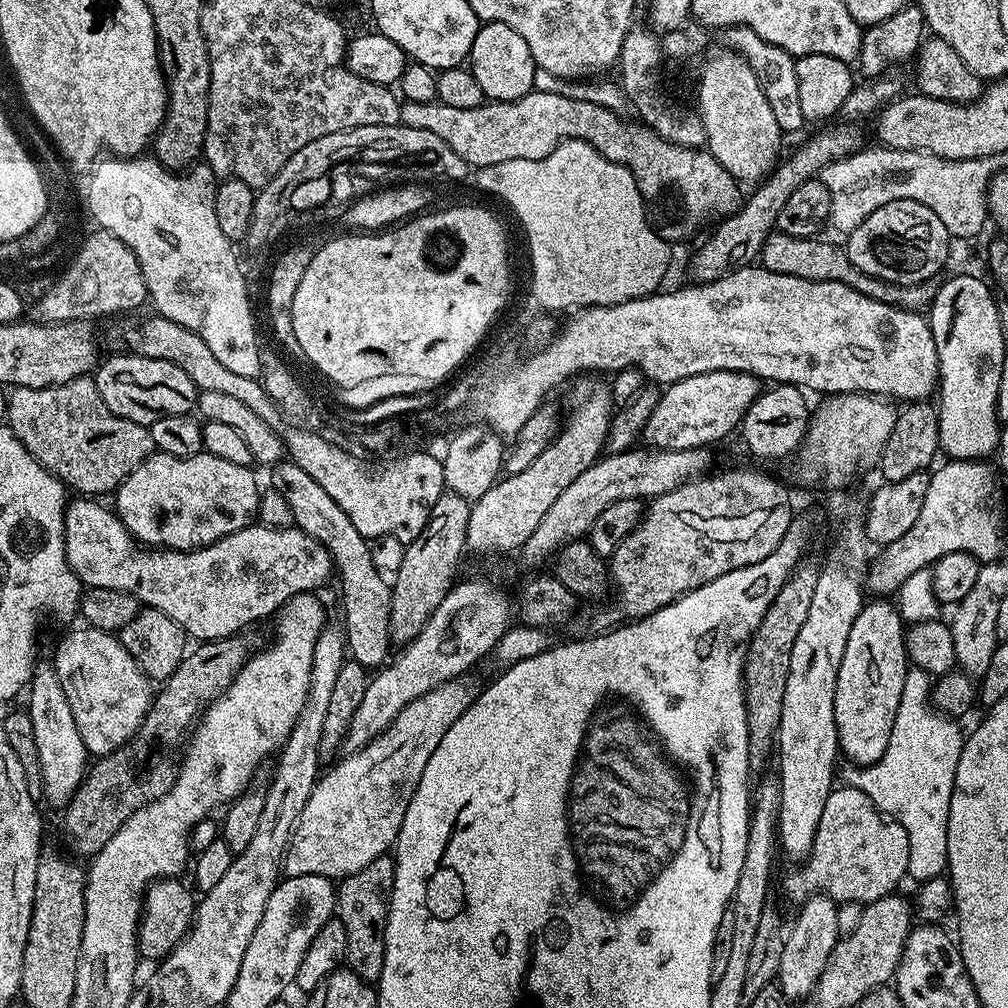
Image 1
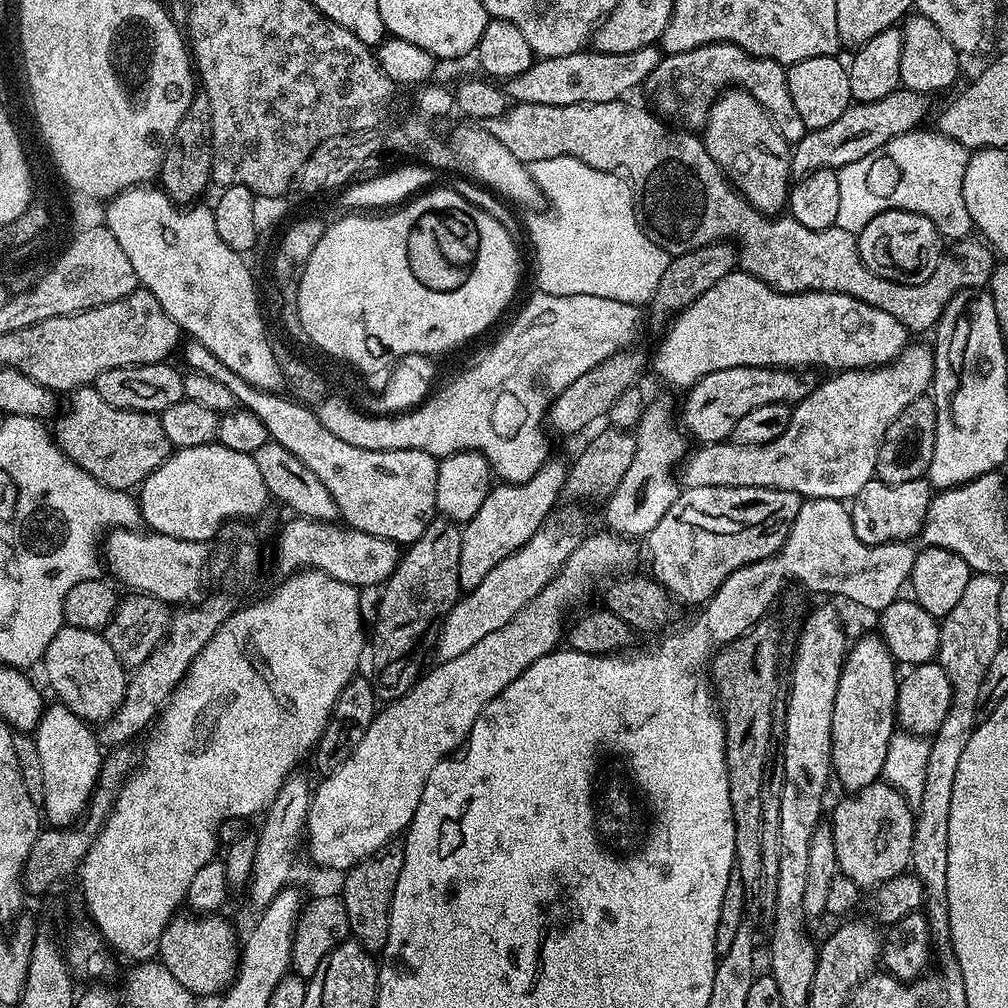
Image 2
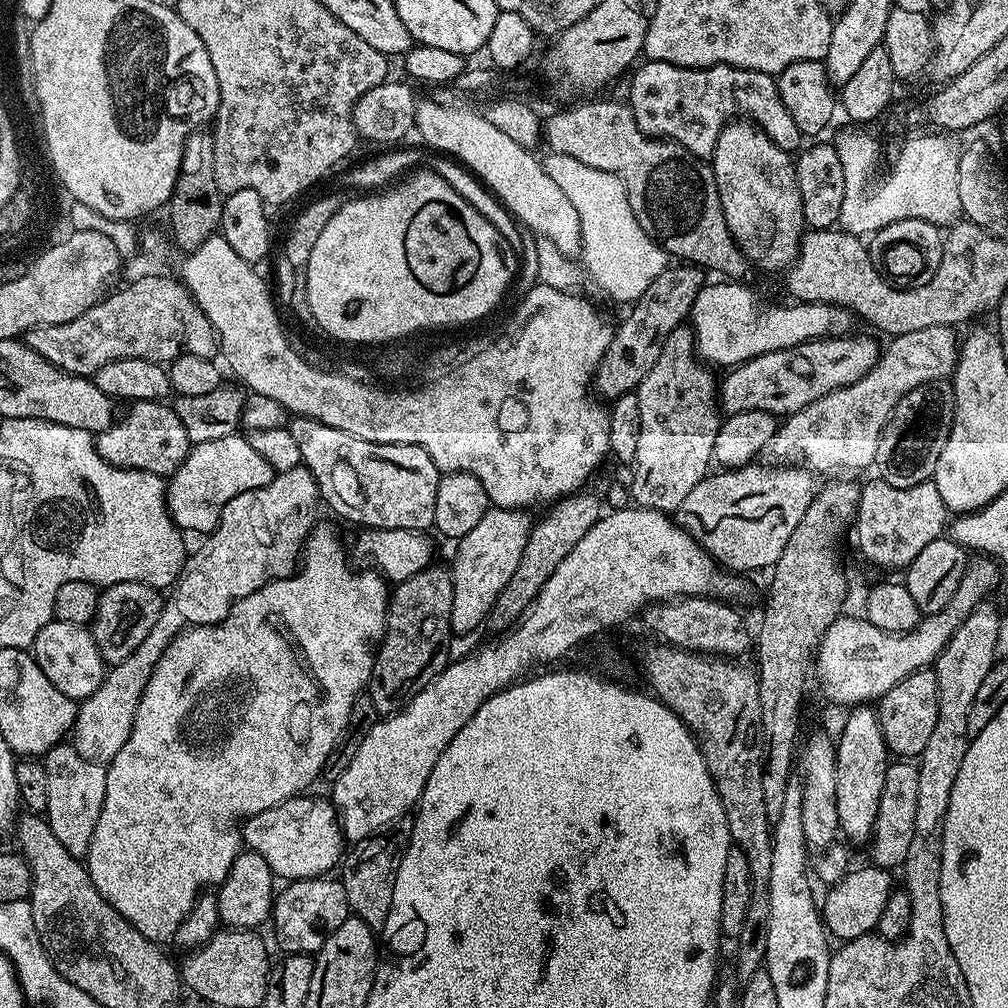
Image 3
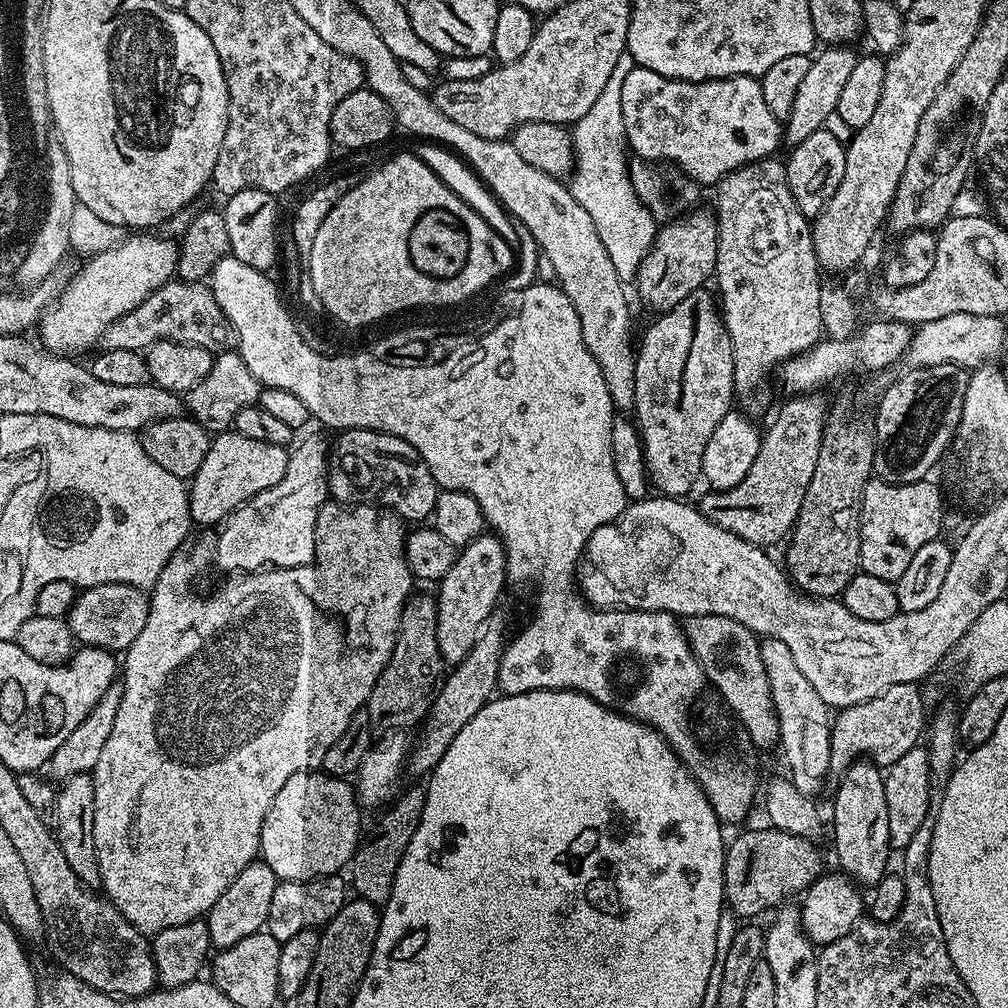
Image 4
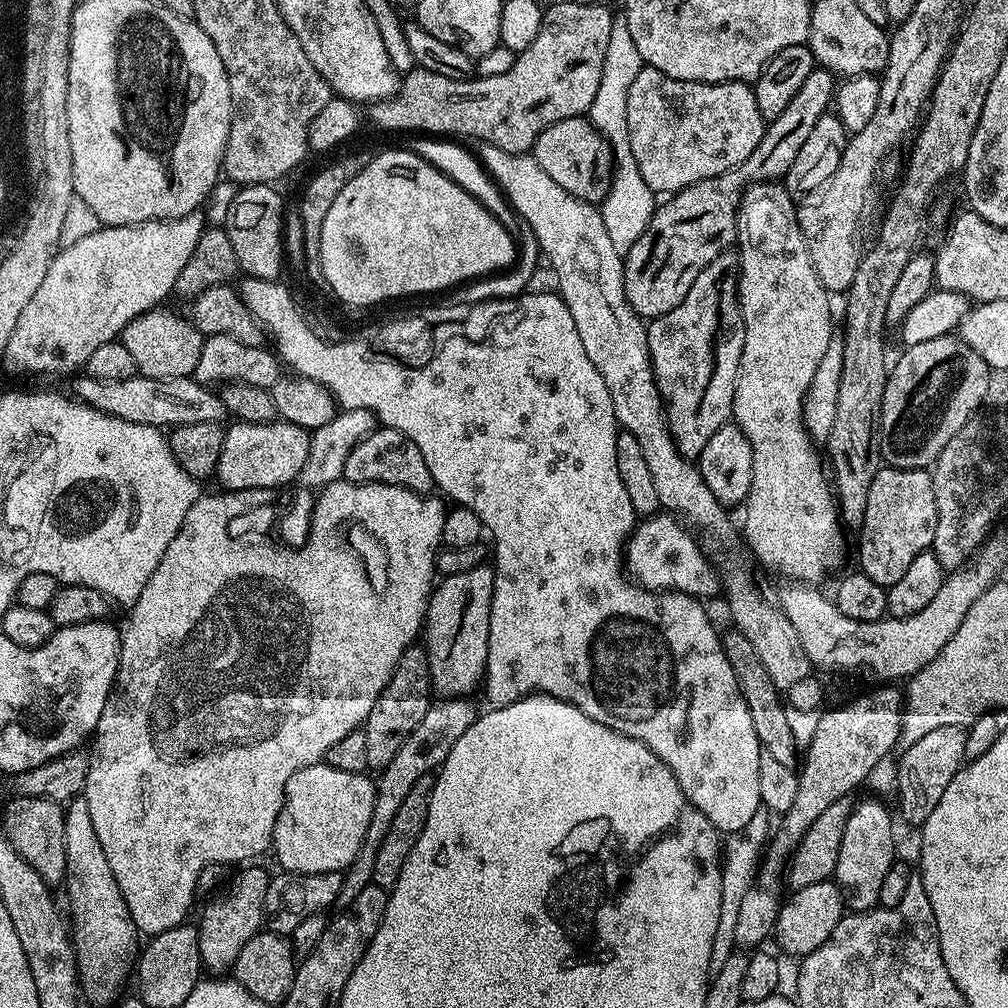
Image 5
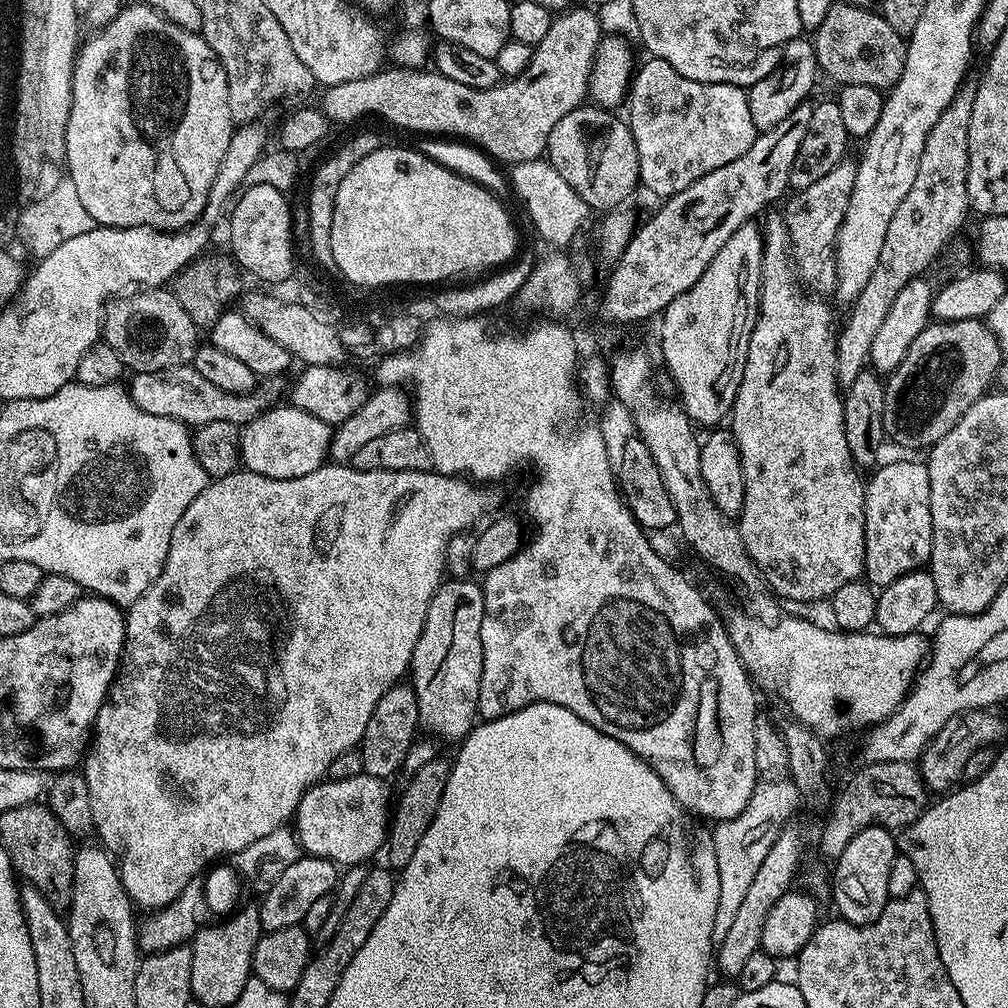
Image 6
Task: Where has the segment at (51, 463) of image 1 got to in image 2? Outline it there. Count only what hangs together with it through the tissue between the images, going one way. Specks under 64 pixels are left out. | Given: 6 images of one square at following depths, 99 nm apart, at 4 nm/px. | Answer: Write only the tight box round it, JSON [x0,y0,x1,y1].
[55,386,172,490]

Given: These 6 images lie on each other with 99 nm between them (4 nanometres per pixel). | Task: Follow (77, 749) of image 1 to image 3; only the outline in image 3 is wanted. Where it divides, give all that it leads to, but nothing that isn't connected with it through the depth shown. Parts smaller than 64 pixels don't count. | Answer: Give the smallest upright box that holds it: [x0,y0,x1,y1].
[42,742,107,858]

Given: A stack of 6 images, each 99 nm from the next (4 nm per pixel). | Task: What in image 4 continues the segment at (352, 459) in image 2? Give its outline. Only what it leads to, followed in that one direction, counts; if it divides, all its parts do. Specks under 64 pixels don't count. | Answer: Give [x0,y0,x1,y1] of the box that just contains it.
[328,428,438,522]

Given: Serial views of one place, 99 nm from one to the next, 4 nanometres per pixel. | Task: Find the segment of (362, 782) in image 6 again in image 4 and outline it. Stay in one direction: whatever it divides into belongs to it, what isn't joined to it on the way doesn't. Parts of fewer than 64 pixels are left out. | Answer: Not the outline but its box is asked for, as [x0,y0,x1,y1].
[259,770,362,881]

